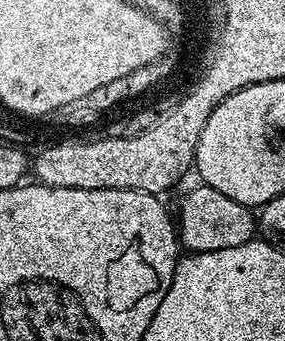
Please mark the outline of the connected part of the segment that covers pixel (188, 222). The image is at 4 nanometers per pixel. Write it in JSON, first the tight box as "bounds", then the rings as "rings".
{"bounds":[176,185,256,253],"rings":[[[195,185],[195,189],[187,191],[178,213],[176,209],[176,232],[183,250],[190,253],[207,253],[220,251],[224,247],[240,247],[255,240],[256,217],[251,206],[236,203],[228,199],[228,195],[220,195],[220,191],[207,185]]]}

